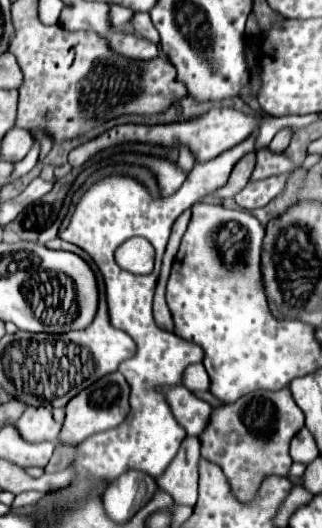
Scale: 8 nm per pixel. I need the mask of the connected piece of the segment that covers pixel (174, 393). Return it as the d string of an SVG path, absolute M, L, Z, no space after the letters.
M183 385L167 387L167 389L159 387L157 391L165 393L165 399L173 411L173 417L185 429L185 433L188 436L199 436L199 433L205 429L205 423L209 421L213 407L209 403L197 399Z

